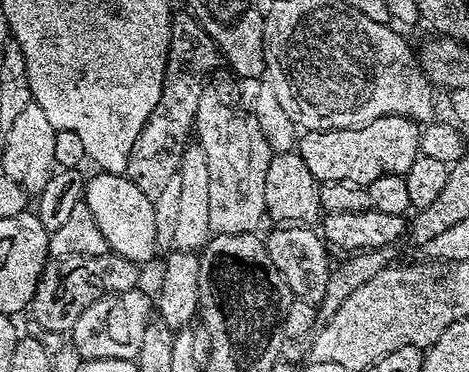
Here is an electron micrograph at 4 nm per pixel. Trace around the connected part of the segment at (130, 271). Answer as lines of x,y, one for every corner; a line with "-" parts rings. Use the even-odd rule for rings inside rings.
112,253
86,259
54,259
46,262
31,304
33,319
42,331
64,336
72,332
75,321
106,295
138,290
142,268
122,255

